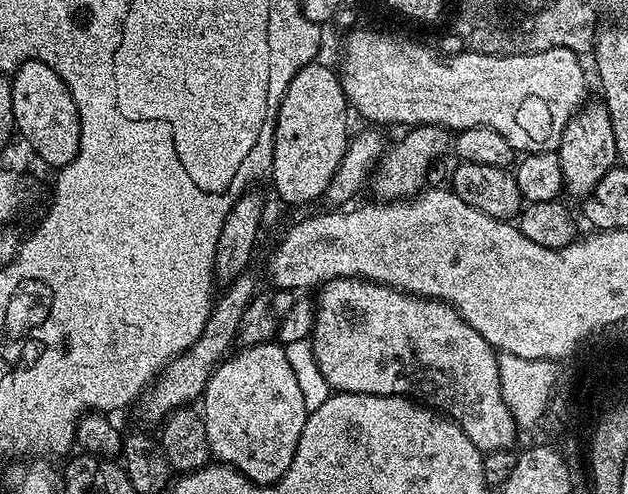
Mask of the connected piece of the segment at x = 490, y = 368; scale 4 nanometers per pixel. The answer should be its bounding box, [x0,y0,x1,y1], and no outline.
[311,277,519,454]

